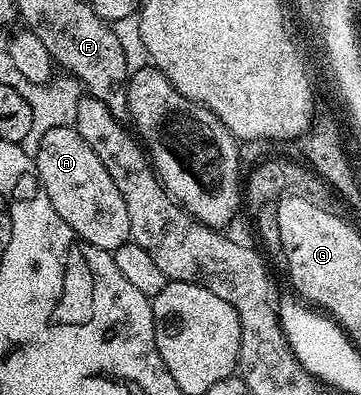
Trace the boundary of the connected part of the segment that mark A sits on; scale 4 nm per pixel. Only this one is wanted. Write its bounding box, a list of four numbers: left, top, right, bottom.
[34,127,130,251]

